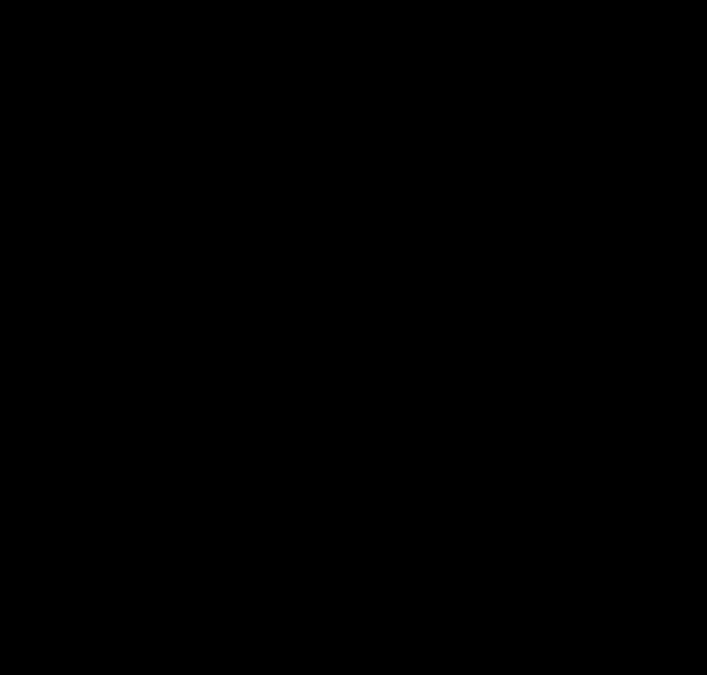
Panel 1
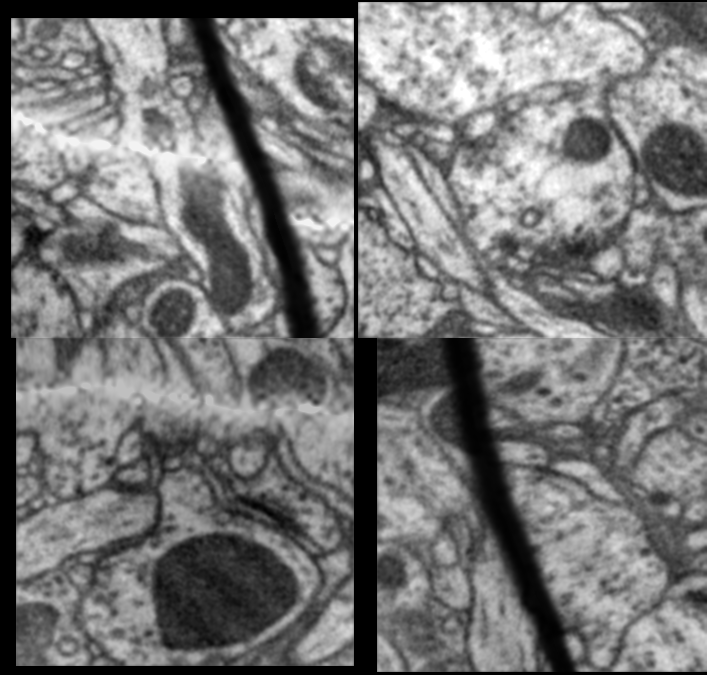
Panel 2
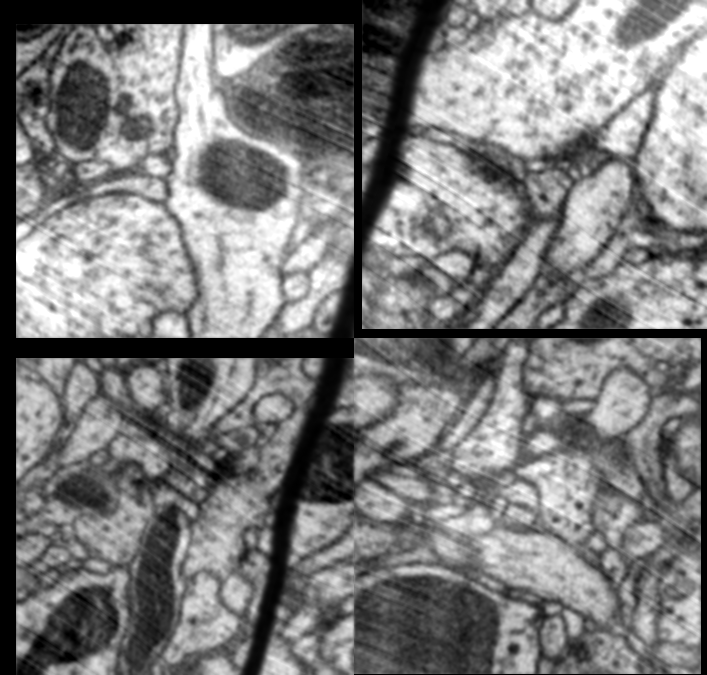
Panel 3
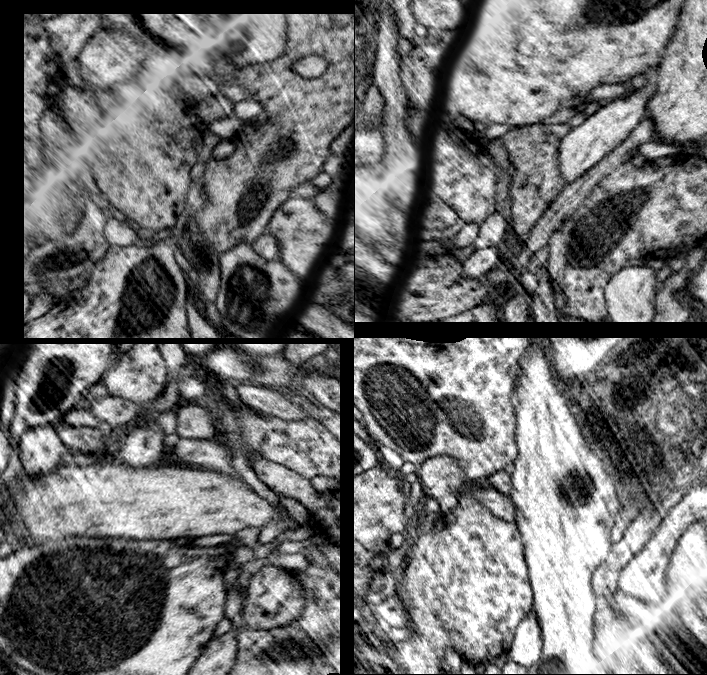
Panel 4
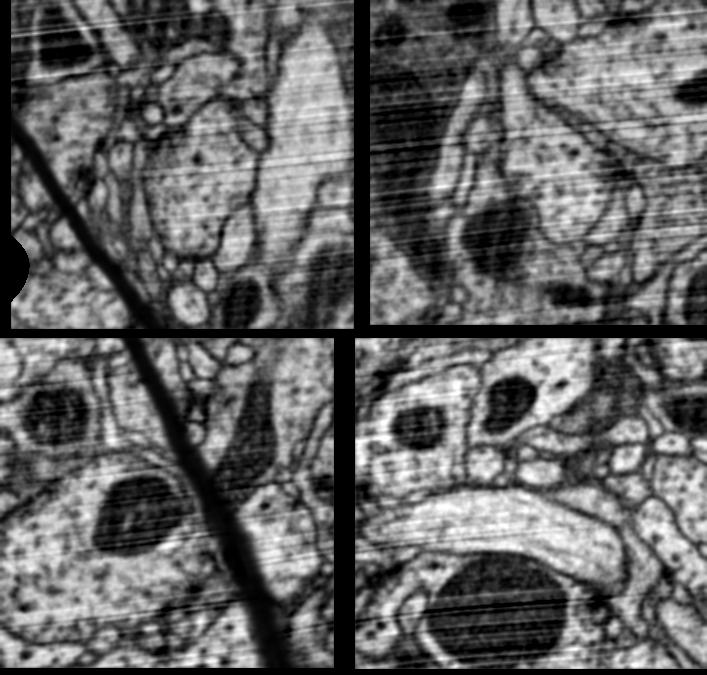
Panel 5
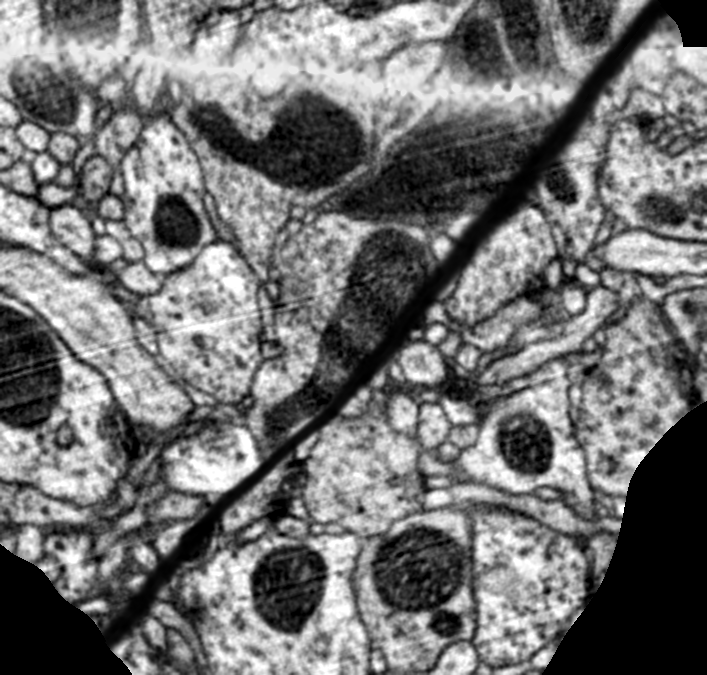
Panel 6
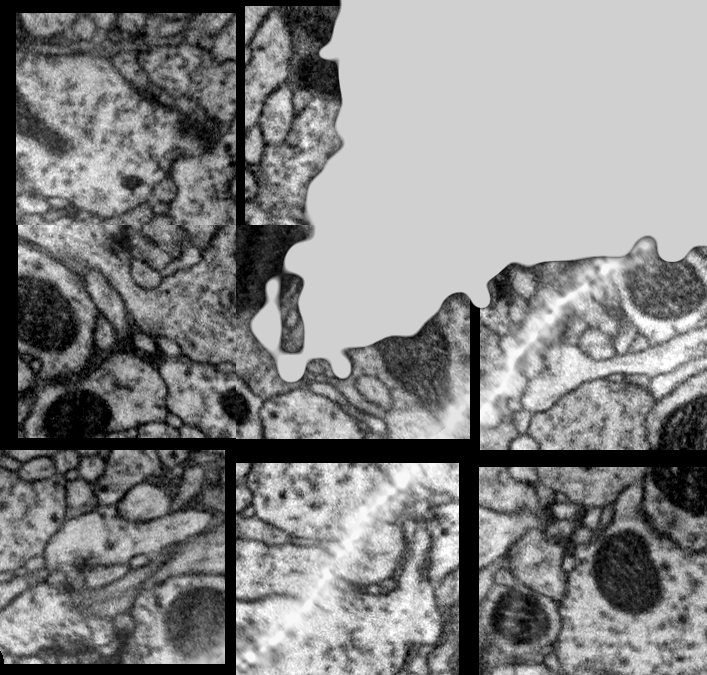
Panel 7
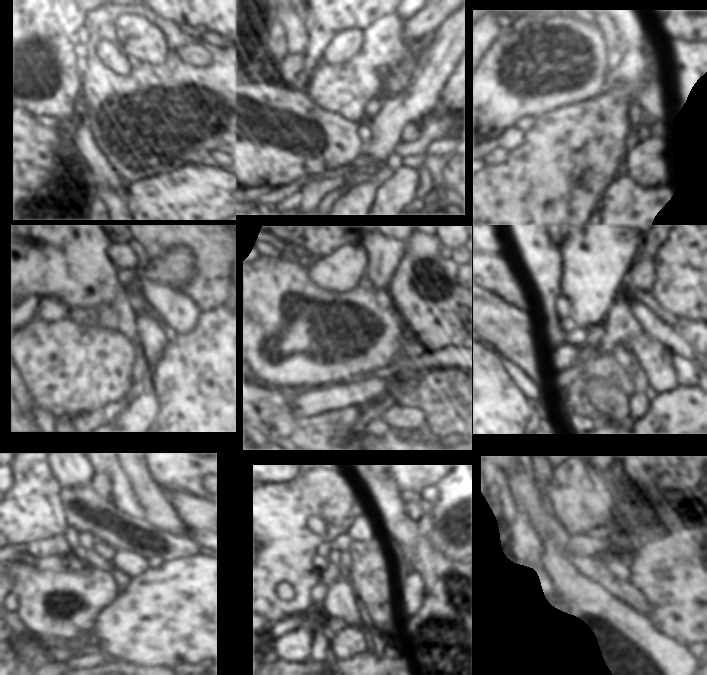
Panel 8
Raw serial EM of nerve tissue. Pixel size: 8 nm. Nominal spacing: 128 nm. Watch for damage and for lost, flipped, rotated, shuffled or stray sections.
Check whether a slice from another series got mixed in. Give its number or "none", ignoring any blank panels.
none

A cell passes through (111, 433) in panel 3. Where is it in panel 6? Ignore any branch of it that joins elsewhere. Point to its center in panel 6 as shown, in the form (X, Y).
(433, 426)

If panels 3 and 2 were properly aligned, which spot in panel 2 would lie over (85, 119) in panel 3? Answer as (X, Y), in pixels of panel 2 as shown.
(586, 376)

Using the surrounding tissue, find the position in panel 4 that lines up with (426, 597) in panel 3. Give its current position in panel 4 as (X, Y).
(81, 575)

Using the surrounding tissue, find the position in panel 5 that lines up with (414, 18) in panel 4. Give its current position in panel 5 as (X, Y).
(538, 26)

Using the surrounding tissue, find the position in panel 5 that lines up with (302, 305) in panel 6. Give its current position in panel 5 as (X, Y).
(360, 357)

